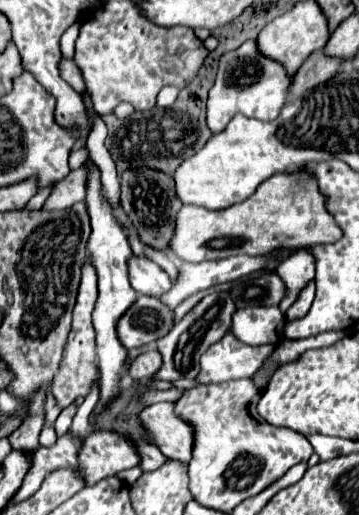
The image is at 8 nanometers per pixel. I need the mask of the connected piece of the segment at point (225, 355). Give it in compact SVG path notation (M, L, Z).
M228 330L218 344L212 344L200 358L200 372L196 382L200 384L222 384L238 378L254 376L262 362L270 356L276 346L262 344L262 348L250 348L242 344Z

